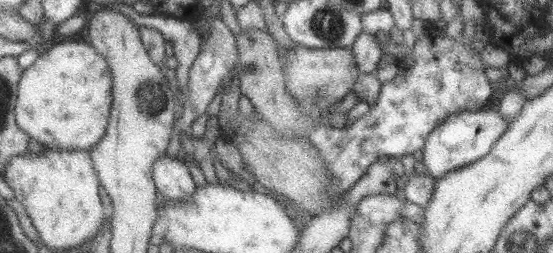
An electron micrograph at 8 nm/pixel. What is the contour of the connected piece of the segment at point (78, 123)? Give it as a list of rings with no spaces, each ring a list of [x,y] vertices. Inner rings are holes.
[[[92,43],[55,44],[24,70],[16,104],[17,122],[49,149],[91,150],[108,133],[114,105],[112,66]]]

